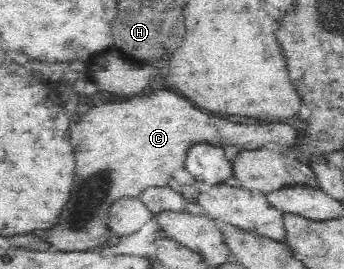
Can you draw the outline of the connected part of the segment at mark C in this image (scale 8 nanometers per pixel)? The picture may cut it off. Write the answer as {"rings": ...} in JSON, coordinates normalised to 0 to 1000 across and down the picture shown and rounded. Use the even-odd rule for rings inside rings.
{"rings":[[[448,331],[427,353],[381,357],[363,379],[299,383],[262,401],[238,439],[203,468],[209,480],[209,546],[215,546],[218,651],[215,710],[203,729],[203,755],[192,770],[192,799],[174,807],[174,836],[163,836],[145,859],[110,859],[105,874],[142,896],[160,933],[256,933],[273,929],[279,911],[302,900],[308,874],[267,881],[262,866],[238,866],[238,844],[250,859],[279,844],[314,844],[320,762],[349,732],[407,729],[427,699],[491,691],[500,647],[512,628],[538,625],[547,561],[576,539],[599,532],[642,554],[686,546],[703,554],[773,550],[767,532],[808,532],[808,554],[828,561],[860,532],[866,491],[831,450],[791,450],[791,457],[744,457],[744,465],[709,465],[709,457],[674,457],[645,435],[616,435],[581,405],[570,405],[552,375],[517,361],[503,331],[459,338]]]}

